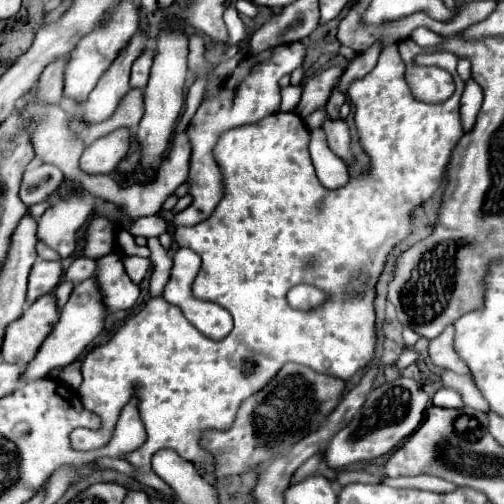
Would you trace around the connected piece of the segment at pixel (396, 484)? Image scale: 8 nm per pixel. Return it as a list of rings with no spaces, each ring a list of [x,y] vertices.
[[[415,476],[415,478],[387,478],[387,486],[393,488],[417,488],[417,490],[429,490],[429,492],[453,492],[457,486],[437,478],[437,476]]]

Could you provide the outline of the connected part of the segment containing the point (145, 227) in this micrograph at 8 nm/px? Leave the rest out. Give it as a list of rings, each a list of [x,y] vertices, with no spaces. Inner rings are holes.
[[[147,216],[147,218],[141,218],[137,222],[131,224],[131,234],[133,236],[145,236],[145,238],[151,238],[151,236],[159,236],[167,230],[167,222],[159,216]]]

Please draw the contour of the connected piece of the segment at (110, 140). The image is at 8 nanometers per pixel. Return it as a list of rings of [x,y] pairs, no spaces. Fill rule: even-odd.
[[[119,128],[95,140],[81,156],[81,170],[85,174],[111,174],[129,150],[129,130]]]

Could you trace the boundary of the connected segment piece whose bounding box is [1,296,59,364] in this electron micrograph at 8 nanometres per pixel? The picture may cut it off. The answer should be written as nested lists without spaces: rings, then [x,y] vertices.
[[[41,296],[33,302],[13,324],[7,326],[7,340],[3,338],[1,356],[7,364],[27,364],[39,348],[39,344],[51,332],[51,326],[59,318],[59,310],[51,296]]]

